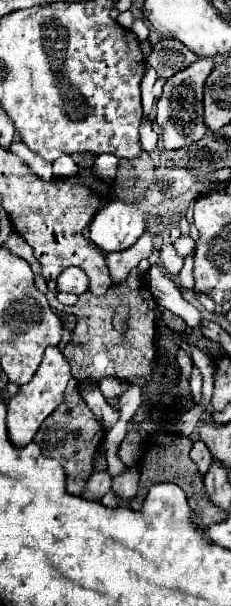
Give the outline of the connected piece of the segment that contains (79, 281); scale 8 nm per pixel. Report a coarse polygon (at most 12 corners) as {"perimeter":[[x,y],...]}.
{"perimeter":[[76,266],[66,268],[58,280],[58,292],[84,294],[88,278]]}

